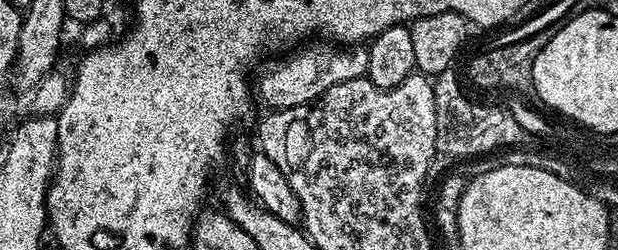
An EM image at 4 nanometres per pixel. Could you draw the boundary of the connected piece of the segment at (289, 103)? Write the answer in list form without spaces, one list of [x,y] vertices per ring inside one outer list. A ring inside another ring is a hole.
[[[337,44],[321,45],[325,46],[309,46],[306,50],[291,55],[286,62],[275,63],[273,70],[267,71],[258,82],[256,79],[256,97],[258,94],[269,105],[270,111],[286,110],[314,102],[319,95],[327,92],[327,88],[331,88],[335,84],[343,84],[347,80],[366,77],[368,49],[342,48]]]

